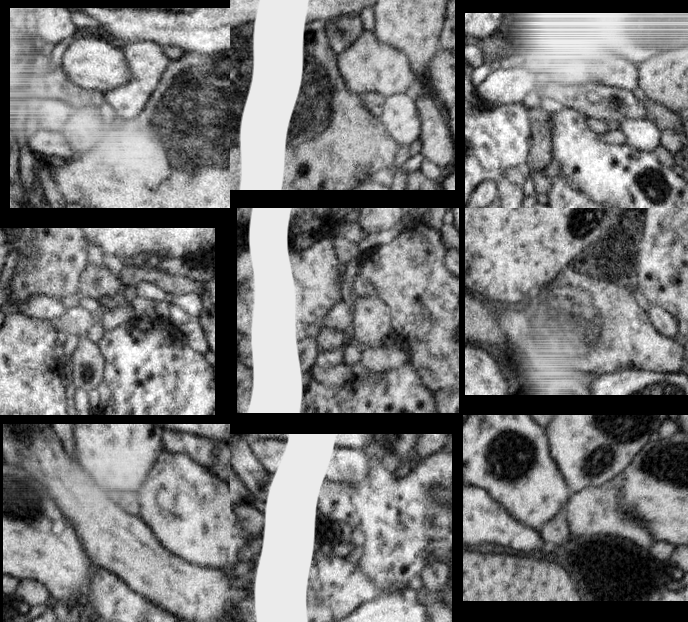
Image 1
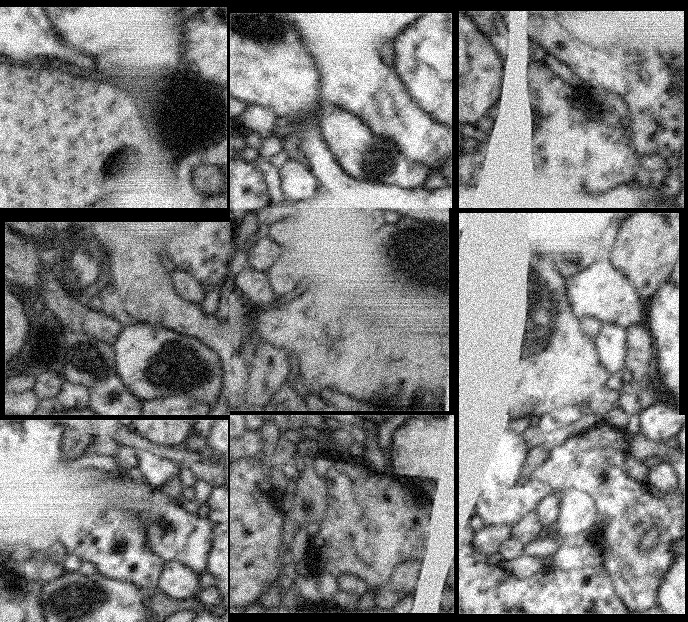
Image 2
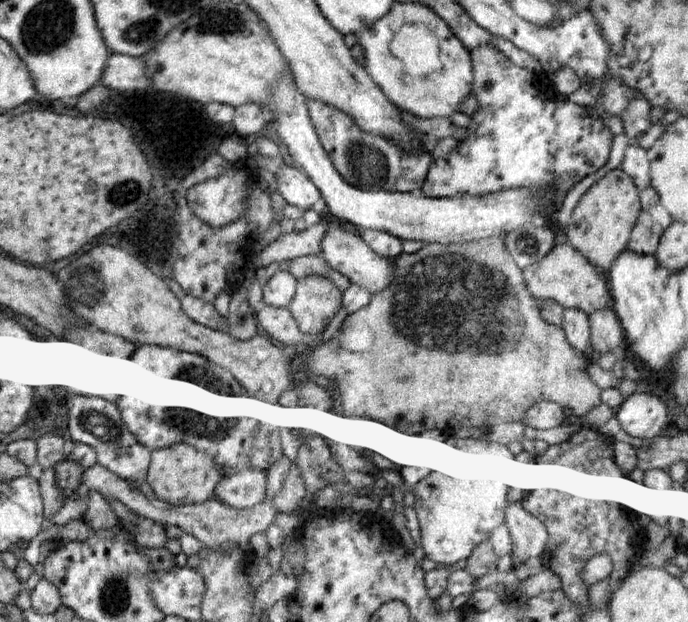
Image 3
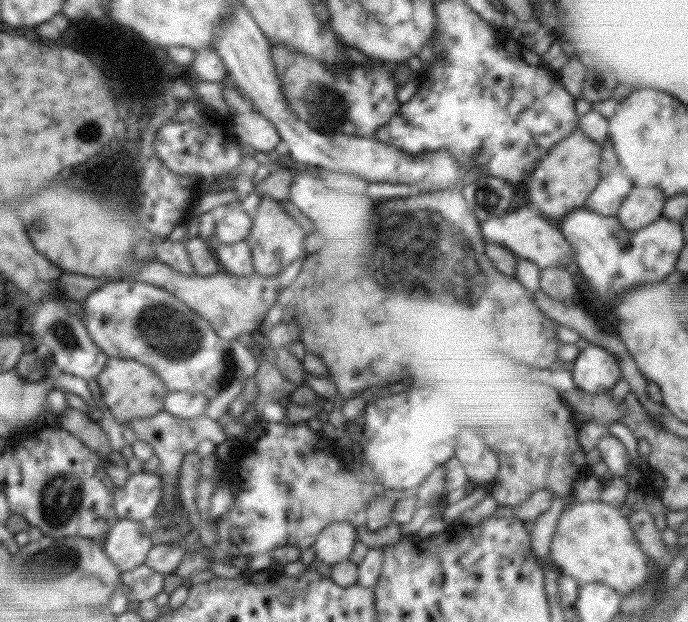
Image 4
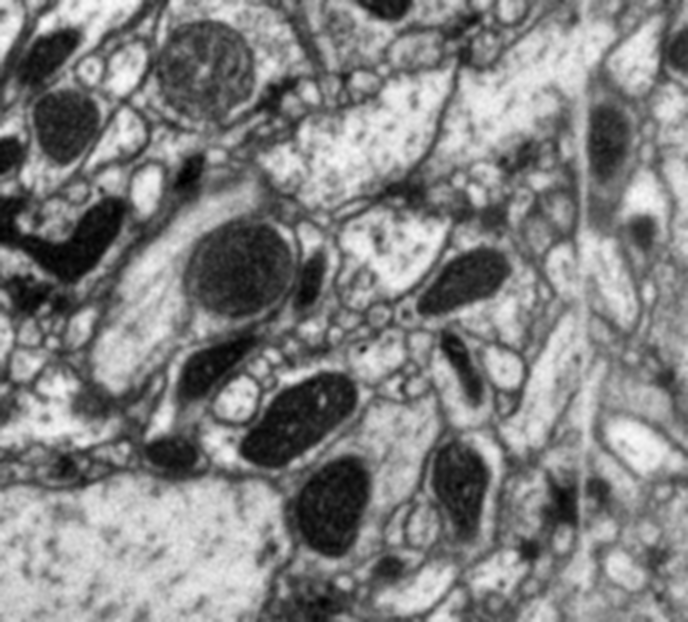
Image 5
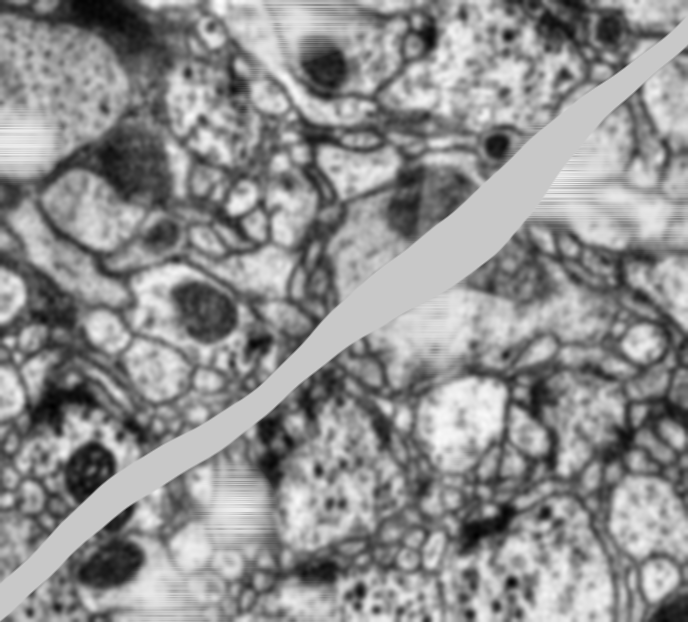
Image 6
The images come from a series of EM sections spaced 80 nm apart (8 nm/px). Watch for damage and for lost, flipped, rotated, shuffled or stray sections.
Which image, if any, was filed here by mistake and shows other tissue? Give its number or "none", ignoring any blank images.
5

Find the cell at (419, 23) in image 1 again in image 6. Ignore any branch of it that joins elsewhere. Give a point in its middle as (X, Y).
(606, 141)

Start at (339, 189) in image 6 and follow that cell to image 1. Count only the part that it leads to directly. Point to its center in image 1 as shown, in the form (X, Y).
(95, 64)

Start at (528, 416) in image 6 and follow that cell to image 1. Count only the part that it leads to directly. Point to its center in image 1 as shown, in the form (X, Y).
(372, 318)

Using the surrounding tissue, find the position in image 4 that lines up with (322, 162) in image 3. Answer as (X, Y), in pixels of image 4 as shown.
(289, 111)

